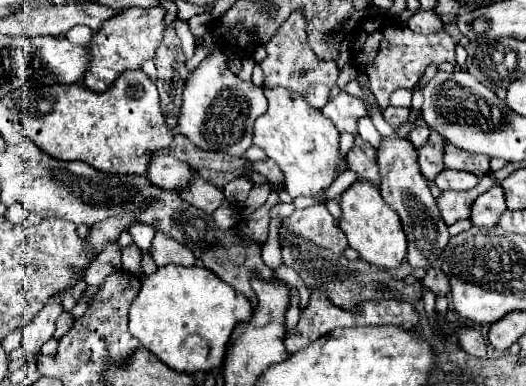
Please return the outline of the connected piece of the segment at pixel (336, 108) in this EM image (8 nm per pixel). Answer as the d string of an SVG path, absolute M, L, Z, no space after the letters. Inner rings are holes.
M341 90L333 100L327 102L323 114L335 122L339 132L357 134L357 120L367 114L367 108L365 100Z

